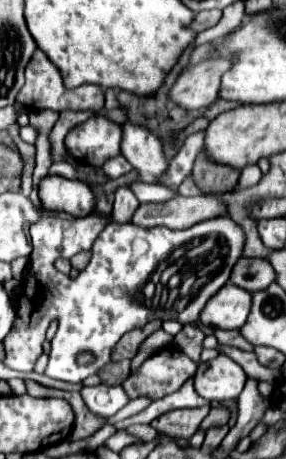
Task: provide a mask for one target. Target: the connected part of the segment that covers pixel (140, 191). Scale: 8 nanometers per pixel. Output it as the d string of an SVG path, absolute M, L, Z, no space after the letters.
M135 181L129 185L129 189L135 193L135 197L141 203L149 203L149 201L167 201L171 197L175 197L175 191L161 187L161 185L147 185L143 181Z

